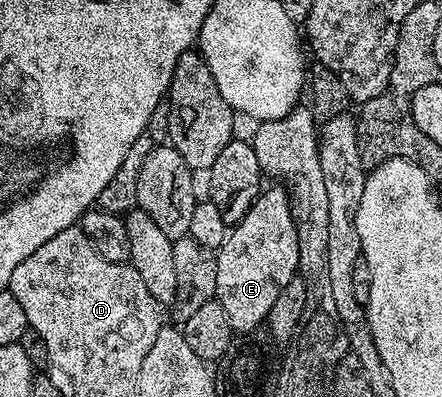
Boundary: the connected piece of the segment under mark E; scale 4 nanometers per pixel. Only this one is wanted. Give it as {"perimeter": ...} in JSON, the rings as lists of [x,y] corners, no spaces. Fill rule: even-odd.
{"perimeter":[[[283,187],[265,188],[254,199],[250,211],[231,226],[216,253],[216,296],[230,319],[230,327],[240,335],[263,326],[270,315],[270,307],[278,300],[282,287],[297,276],[298,231],[294,227],[288,190]]]}

